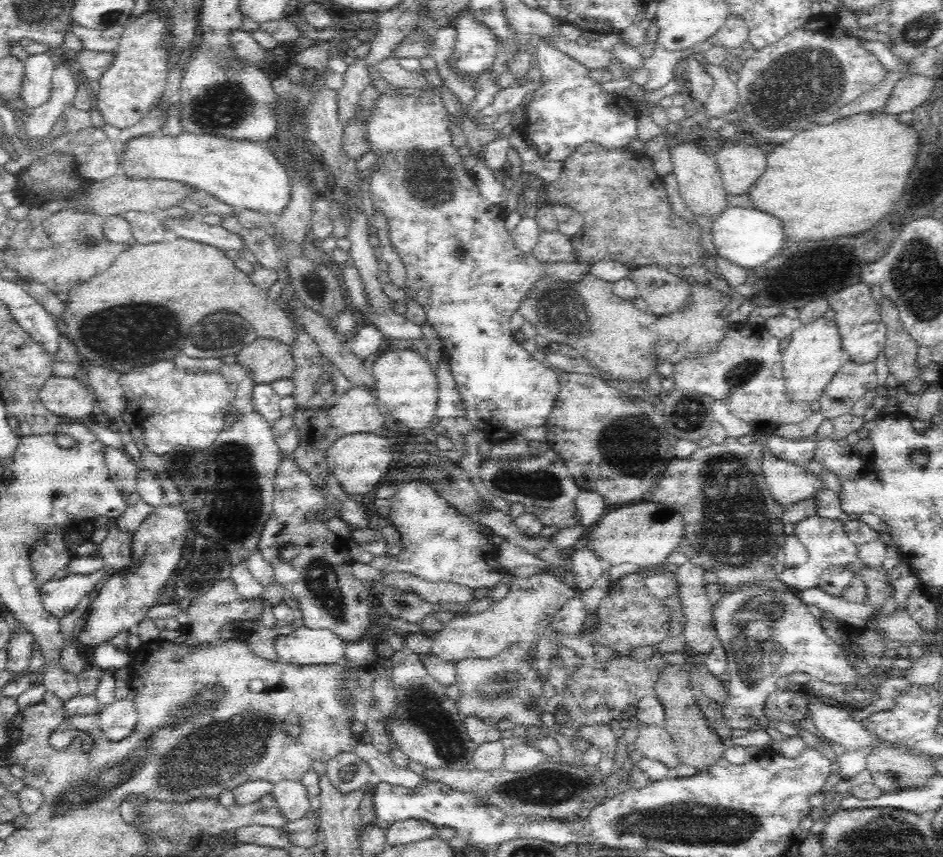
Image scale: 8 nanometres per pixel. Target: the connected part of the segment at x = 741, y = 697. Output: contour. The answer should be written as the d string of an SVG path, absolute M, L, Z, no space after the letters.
M762 585L744 586L717 600L712 612L716 636L721 636L728 657L721 715L724 724L732 730L749 729L752 724L761 722L760 716L768 696L776 689L775 683L792 672L802 672L828 684L863 681L859 680L843 649L824 631L820 619L790 591L774 591Z

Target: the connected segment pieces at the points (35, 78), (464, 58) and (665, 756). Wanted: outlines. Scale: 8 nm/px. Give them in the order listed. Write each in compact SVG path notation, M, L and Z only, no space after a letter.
M45 53L28 56L21 83L18 106L33 109L44 106L52 92L51 79L55 70L51 57Z
M465 10L451 22L458 27L458 40L452 56L455 70L475 77L478 72L492 66L497 52L494 35L483 24L472 20Z
M639 724L635 744L637 755L650 760L658 760L671 770L680 765L676 759L675 745L663 725Z

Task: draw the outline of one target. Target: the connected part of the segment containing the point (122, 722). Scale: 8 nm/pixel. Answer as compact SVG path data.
M116 699L101 707L97 716L100 731L112 743L128 738L138 724L135 699Z

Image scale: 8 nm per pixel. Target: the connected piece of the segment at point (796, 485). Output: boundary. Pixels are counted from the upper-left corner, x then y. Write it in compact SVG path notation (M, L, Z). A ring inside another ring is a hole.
M767 448L763 450L764 479L776 502L788 507L815 494L818 477L807 466L778 460Z

